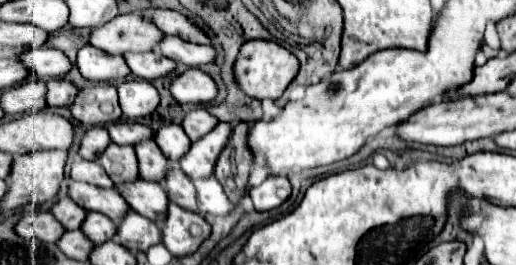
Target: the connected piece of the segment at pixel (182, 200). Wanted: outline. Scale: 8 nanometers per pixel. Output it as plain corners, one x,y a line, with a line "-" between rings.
168,168
162,184
170,202
188,210
196,210
196,188
180,168

